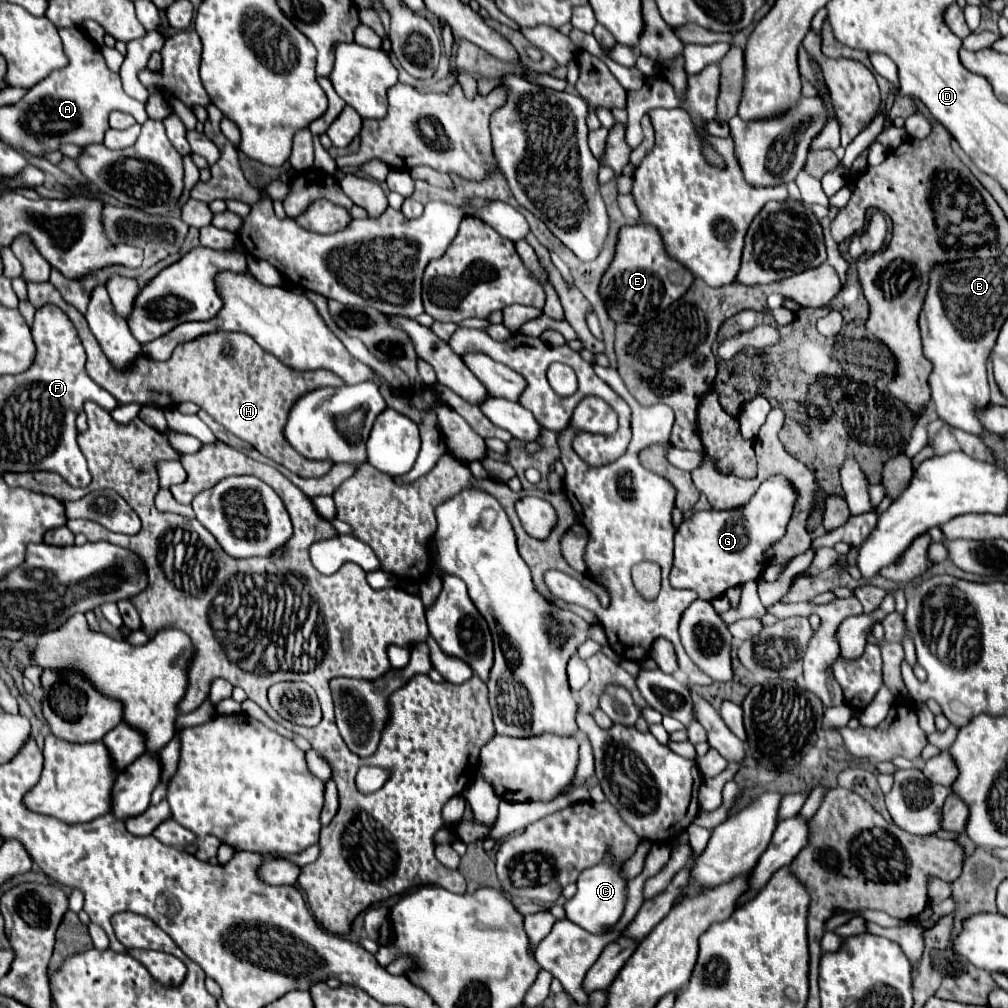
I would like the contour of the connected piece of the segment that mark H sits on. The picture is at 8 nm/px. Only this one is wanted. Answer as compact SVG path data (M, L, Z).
M48 281L42 285L28 285L28 299L36 309L44 307L46 303L52 303L68 315L86 349L88 361L85 368L88 375L102 389L106 389L118 403L158 403L162 407L172 407L184 401L192 401L200 409L210 413L230 433L250 443L256 451L284 465L292 473L300 477L322 477L330 471L330 465L326 465L326 461L304 461L304 457L298 457L298 453L294 453L294 449L286 445L282 429L286 425L286 411L290 409L296 397L318 387L342 385L342 381L338 381L334 373L304 371L304 375L300 377L278 357L264 351L246 333L210 333L206 337L200 337L198 341L178 345L166 363L152 361L142 355L136 359L132 369L120 372L106 361L106 355L98 349L98 341L94 341L94 335L90 333L86 319L72 305L60 301L60 293Z

